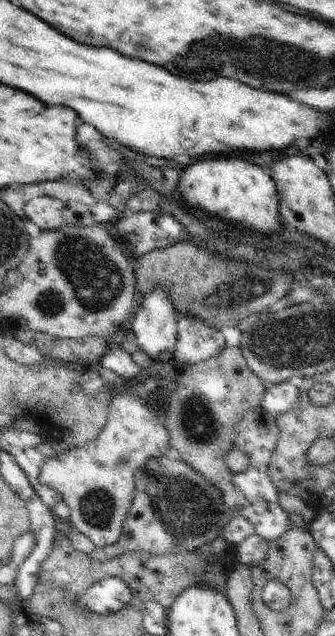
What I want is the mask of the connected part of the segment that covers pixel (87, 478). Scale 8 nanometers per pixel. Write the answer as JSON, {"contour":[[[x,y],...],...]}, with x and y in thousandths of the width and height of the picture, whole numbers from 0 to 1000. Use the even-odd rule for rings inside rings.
{"contour":[[[373,612],[370,621],[343,623],[322,637],[322,659],[296,686],[254,701],[212,703],[182,717],[146,720],[116,748],[122,761],[170,770],[209,800],[203,821],[242,840],[254,840],[287,860],[316,860],[352,851],[367,822],[406,775],[406,745],[448,720],[493,719],[507,708],[510,686],[490,667],[493,643],[469,646],[424,627],[409,627]]]}

